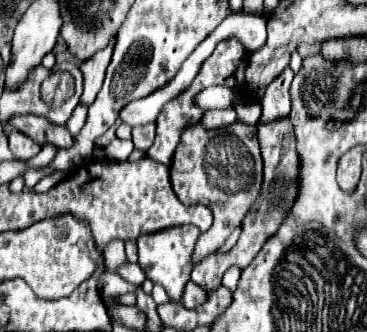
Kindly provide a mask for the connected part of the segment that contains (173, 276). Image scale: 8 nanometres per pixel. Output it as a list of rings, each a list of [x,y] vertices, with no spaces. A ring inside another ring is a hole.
[[[192,224],[186,226],[178,226],[178,228],[170,228],[170,230],[160,230],[148,236],[138,238],[138,262],[140,266],[146,270],[146,276],[152,282],[158,282],[164,286],[164,290],[170,296],[170,302],[180,304],[182,302],[182,294],[184,294],[184,286],[190,280],[190,270],[192,270],[192,250],[194,244],[200,236],[200,230]]]

